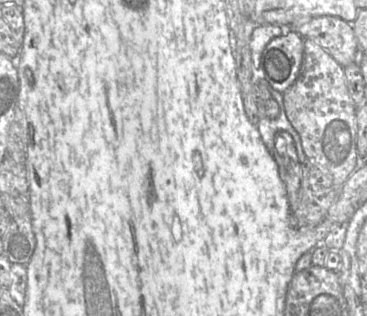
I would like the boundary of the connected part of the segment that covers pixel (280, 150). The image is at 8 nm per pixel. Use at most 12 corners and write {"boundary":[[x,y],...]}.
{"boundary":[[276,133],[273,157],[291,212],[298,207],[302,166],[290,133]]}

